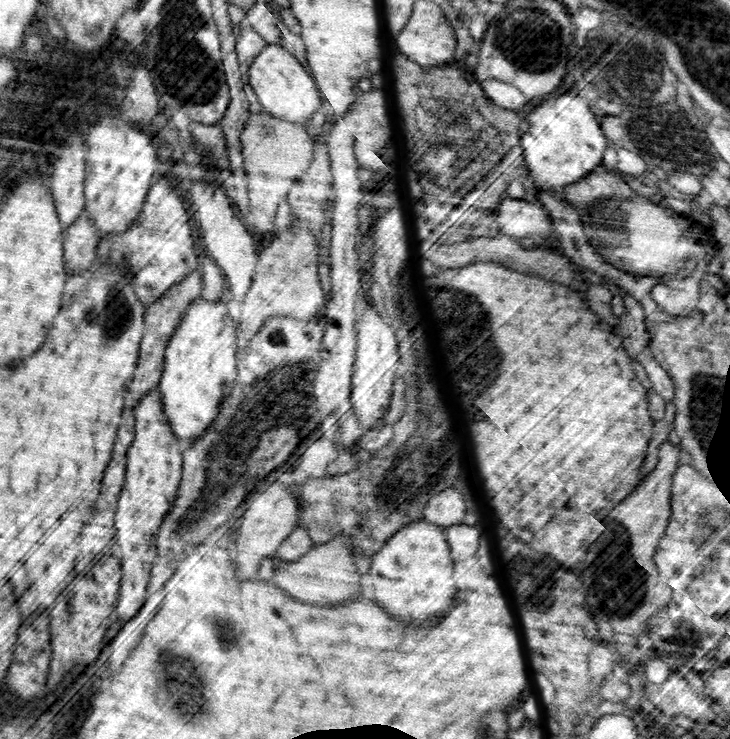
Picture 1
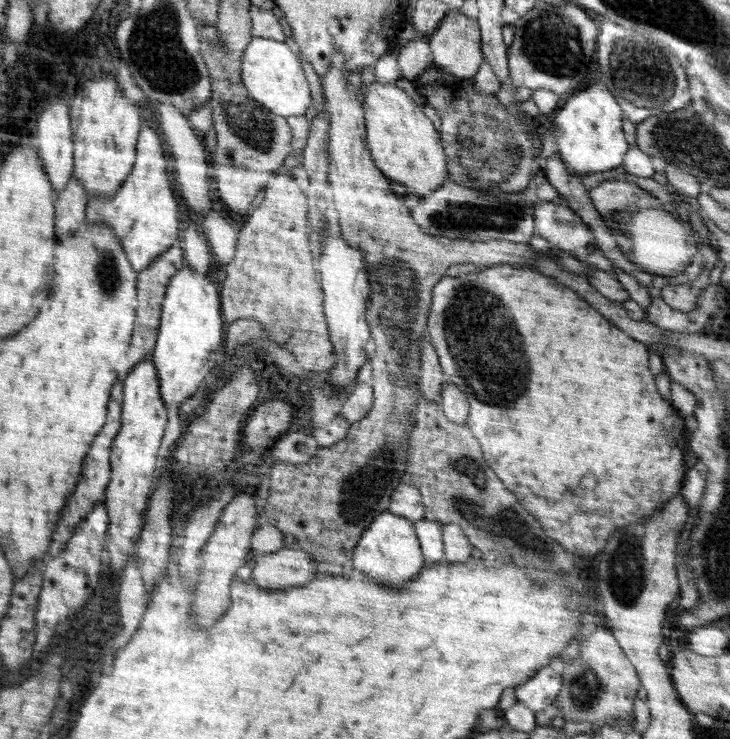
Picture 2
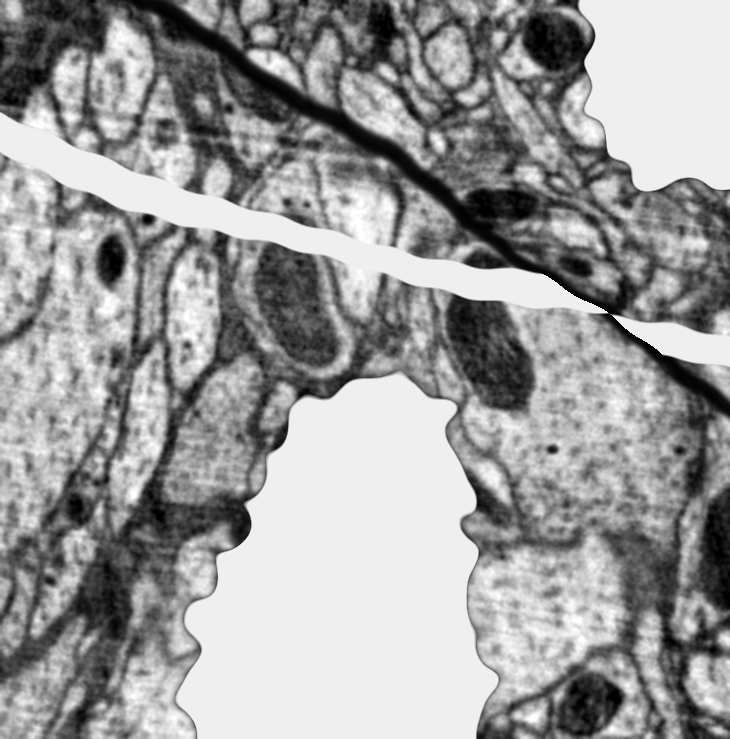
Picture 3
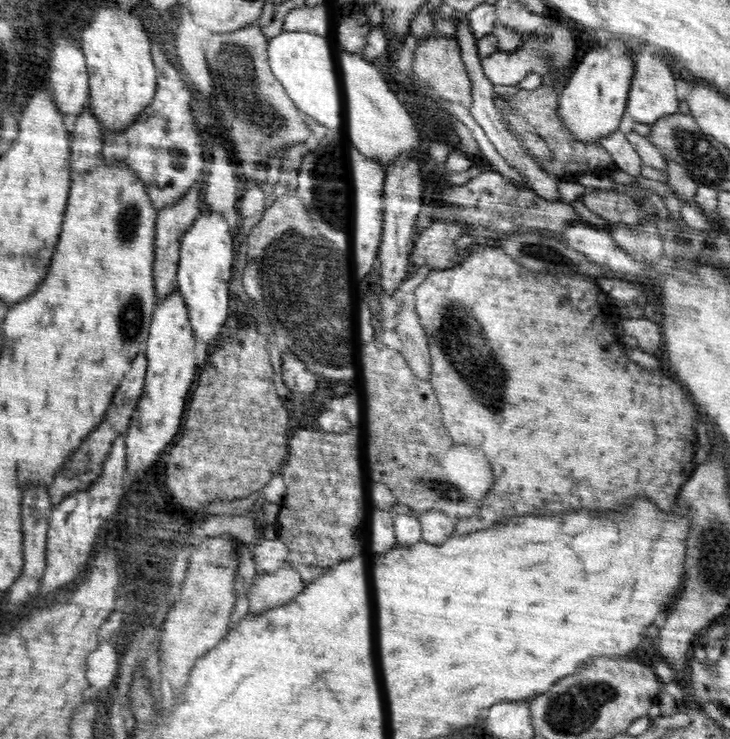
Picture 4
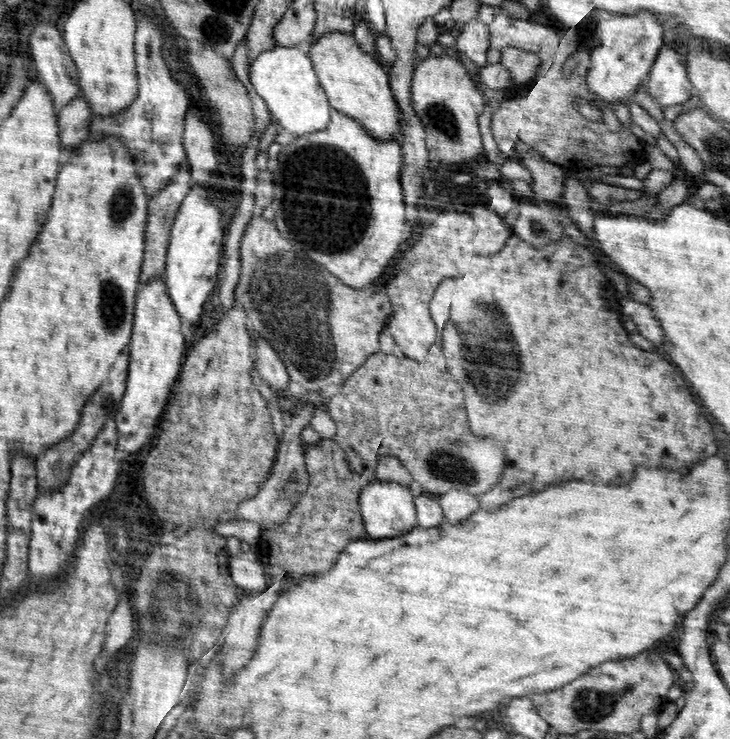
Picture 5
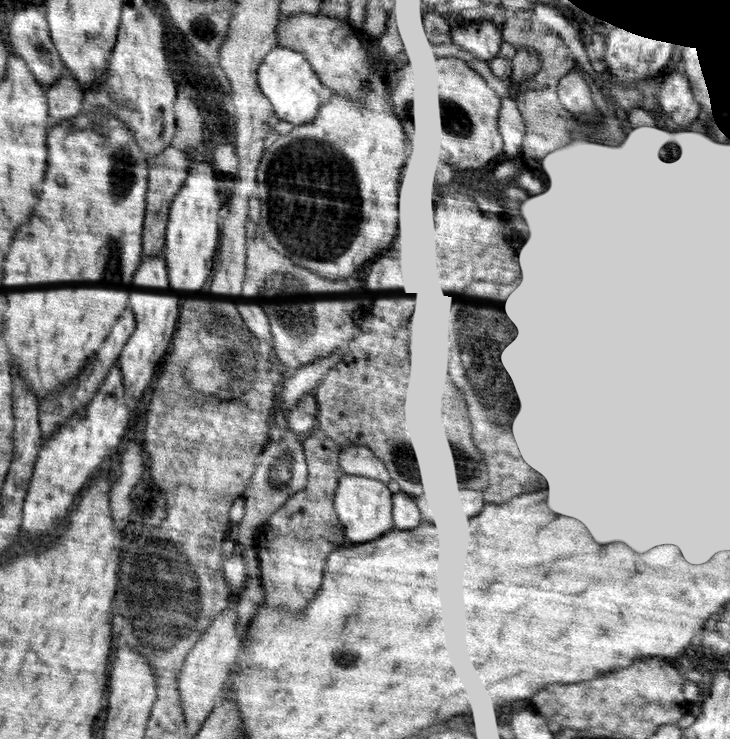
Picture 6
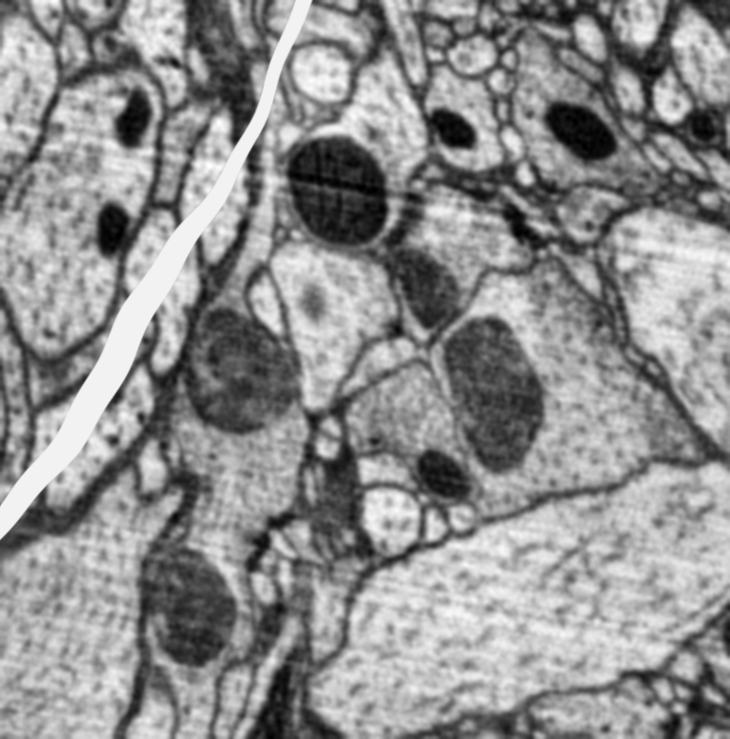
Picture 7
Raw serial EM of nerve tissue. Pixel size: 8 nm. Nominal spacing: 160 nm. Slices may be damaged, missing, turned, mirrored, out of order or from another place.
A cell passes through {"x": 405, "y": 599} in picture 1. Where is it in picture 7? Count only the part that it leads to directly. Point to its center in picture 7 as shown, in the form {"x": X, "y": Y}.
{"x": 388, "y": 516}

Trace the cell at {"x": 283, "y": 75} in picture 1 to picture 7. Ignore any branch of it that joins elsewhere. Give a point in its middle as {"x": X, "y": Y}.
{"x": 322, "y": 71}

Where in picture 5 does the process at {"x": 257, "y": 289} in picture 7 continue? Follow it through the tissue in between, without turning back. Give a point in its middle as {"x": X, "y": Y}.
{"x": 271, "y": 369}

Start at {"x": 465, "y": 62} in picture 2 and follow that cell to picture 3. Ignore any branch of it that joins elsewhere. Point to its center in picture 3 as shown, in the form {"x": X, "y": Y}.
{"x": 448, "y": 51}

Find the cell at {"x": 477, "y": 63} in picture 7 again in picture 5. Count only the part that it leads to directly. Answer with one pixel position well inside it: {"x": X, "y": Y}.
{"x": 474, "y": 41}

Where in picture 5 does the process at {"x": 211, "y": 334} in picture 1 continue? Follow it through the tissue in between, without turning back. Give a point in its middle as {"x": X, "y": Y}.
{"x": 193, "y": 256}

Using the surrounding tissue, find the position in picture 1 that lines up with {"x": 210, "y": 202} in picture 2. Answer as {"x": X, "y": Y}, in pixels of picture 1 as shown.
{"x": 228, "y": 208}

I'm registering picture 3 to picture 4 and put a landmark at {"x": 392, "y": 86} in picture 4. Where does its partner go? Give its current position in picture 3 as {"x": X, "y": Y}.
{"x": 399, "y": 92}

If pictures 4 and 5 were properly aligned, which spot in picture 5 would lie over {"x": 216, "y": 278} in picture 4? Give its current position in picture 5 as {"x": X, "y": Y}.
{"x": 197, "y": 290}

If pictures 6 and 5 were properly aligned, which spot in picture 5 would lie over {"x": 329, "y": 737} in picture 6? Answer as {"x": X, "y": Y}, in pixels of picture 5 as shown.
{"x": 356, "y": 728}

